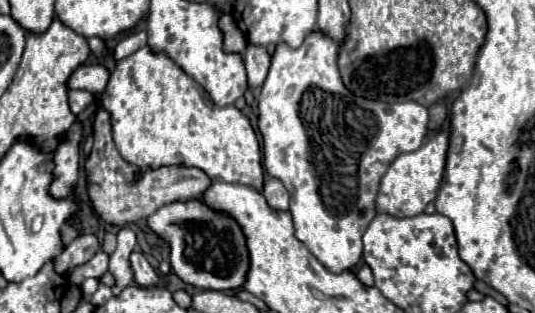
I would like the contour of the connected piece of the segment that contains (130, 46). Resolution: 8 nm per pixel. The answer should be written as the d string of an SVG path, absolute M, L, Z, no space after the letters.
M138 29L136 33L132 31L132 33L124 35L124 37L116 43L116 47L114 47L114 53L112 53L114 61L120 61L120 59L124 59L124 57L132 55L132 53L134 53L134 51L138 51L140 47L144 47L144 45L146 45L146 41L148 41L148 35L146 35L146 31L144 31L144 29Z

